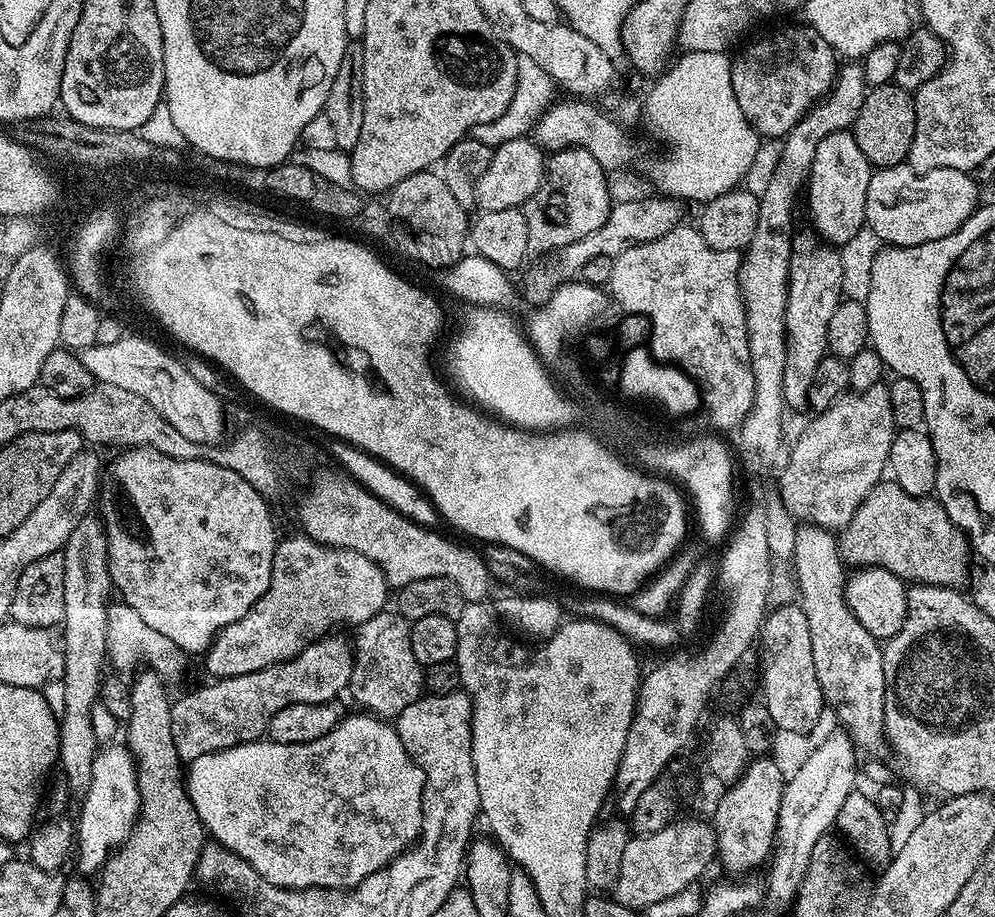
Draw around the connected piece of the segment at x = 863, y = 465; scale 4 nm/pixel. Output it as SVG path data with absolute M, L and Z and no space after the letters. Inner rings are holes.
M883 383L870 386L870 390L849 391L838 397L824 411L817 411L813 420L800 432L800 437L792 444L792 453L780 472L780 493L778 499L788 511L788 515L808 526L842 530L854 518L858 506L870 494L875 484L881 483L888 467L888 455L892 440L898 431L892 411L890 394Z

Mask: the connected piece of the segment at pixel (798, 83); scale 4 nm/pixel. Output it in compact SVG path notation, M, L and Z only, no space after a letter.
M807 26L784 28L773 36L764 36L734 56L731 61L734 97L742 108L742 114L757 135L760 138L787 136L788 131L832 89L838 71L836 60L838 61L838 53L832 49L830 42L826 42L826 38L818 34L818 30Z

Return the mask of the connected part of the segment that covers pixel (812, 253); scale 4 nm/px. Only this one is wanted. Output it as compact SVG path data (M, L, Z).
M797 231L792 237L792 257L788 267L788 297L784 335L788 338L786 366L782 374L782 394L789 409L807 409L808 394L818 364L829 355L826 330L830 317L840 305L844 288L844 264L835 247L823 243L811 231Z

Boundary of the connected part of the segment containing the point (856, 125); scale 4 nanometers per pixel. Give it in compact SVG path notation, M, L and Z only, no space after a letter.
M890 83L865 91L862 110L858 110L858 118L853 122L850 131L862 154L866 154L873 169L877 169L893 168L907 161L910 146L914 142L915 129L916 101L913 93Z

